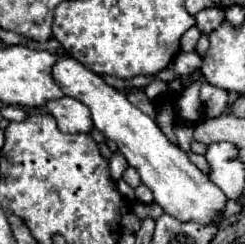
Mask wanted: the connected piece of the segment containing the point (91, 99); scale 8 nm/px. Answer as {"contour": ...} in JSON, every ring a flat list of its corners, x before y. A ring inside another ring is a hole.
{"contour":[[61,52,61,54,55,54,55,58,57,60,51,70,53,80,59,84,65,96,77,98,85,106,89,106,93,126,101,130,107,140,113,140,117,144,119,152,125,156,129,166,133,166,139,172,141,182,153,192,155,202,169,216,181,222,189,222,189,220,195,220,201,224,213,222,213,216,221,212,227,202,225,194,215,184,211,184,209,178,195,164,189,162,189,158,179,146,169,142,169,138,161,132,155,120,145,112,141,112,135,104,131,104,123,92,105,84,105,80,99,74,85,68,71,54]]}

